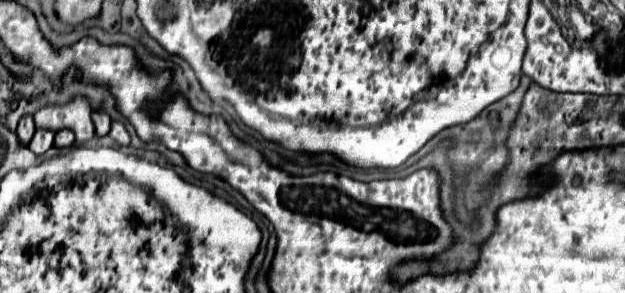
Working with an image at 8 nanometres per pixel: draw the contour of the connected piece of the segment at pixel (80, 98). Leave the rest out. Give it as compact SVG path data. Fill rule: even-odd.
M74 95L64 105L44 105L36 111L36 127L58 131L68 127L76 133L76 141L88 141L94 137L94 125L90 119L92 107L84 95Z

